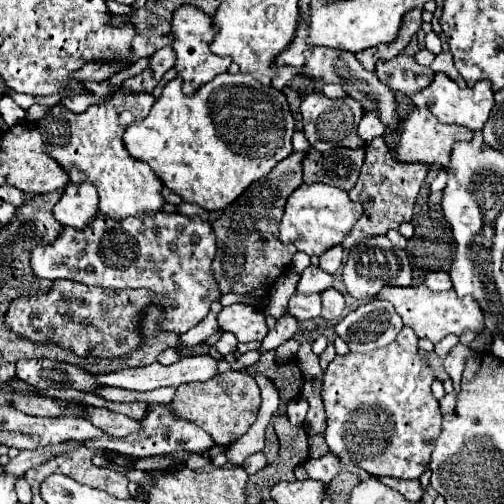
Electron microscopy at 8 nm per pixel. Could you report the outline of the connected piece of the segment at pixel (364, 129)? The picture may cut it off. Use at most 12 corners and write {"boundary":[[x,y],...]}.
{"boundary":[[364,114],[358,124],[358,136],[368,146],[384,134],[378,114]]}

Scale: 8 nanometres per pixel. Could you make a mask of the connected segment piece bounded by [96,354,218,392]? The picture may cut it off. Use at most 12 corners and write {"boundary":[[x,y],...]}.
{"boundary":[[182,358],[96,376],[124,390],[178,388],[216,376],[216,360]]}

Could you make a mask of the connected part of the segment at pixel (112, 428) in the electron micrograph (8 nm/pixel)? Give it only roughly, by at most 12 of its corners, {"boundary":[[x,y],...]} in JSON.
{"boundary":[[84,404],[82,418],[110,436],[140,430],[138,420]]}

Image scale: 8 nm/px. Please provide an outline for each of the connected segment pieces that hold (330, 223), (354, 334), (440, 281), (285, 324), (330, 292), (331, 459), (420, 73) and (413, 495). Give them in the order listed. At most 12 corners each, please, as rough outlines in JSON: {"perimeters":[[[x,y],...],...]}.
{"perimeters":[[[328,184],[290,194],[278,228],[308,256],[340,244],[360,202]],[[368,300],[336,322],[350,352],[388,346],[402,326],[390,302]],[[430,272],[424,284],[430,290],[450,290],[448,272]],[[284,314],[260,344],[260,352],[276,350],[300,326]],[[328,288],[320,292],[322,314],[328,322],[340,320],[344,296]],[[330,452],[308,460],[308,476],[328,484],[342,472],[342,462]],[[404,54],[378,62],[376,76],[406,96],[430,86],[434,72]],[[380,478],[382,484],[418,502],[424,494],[418,480]]]}

